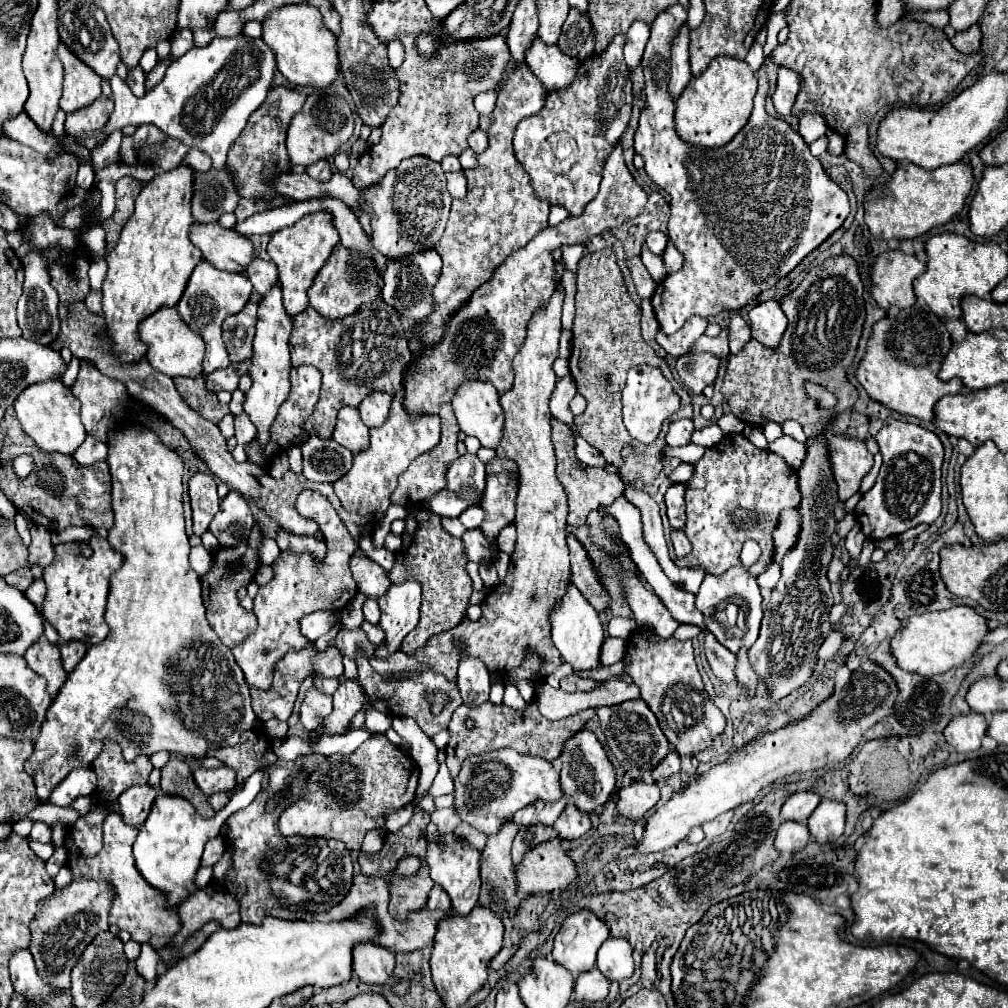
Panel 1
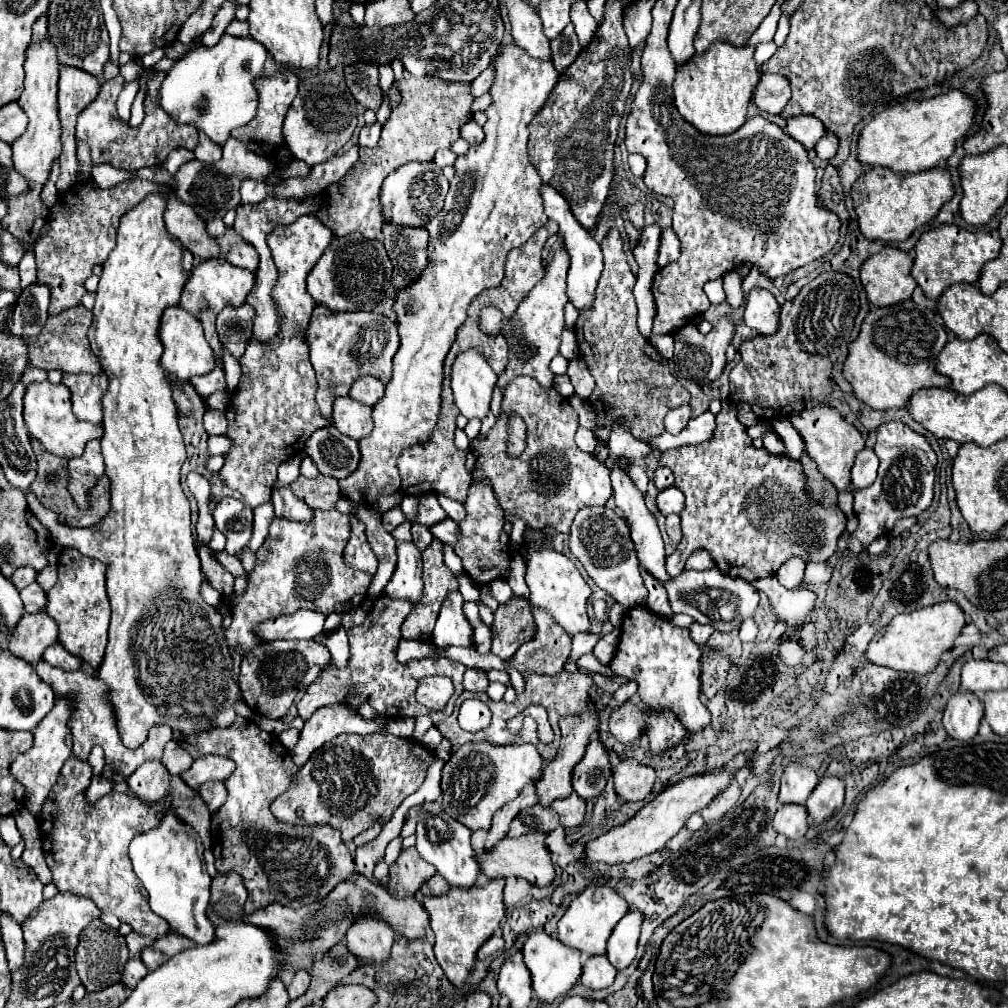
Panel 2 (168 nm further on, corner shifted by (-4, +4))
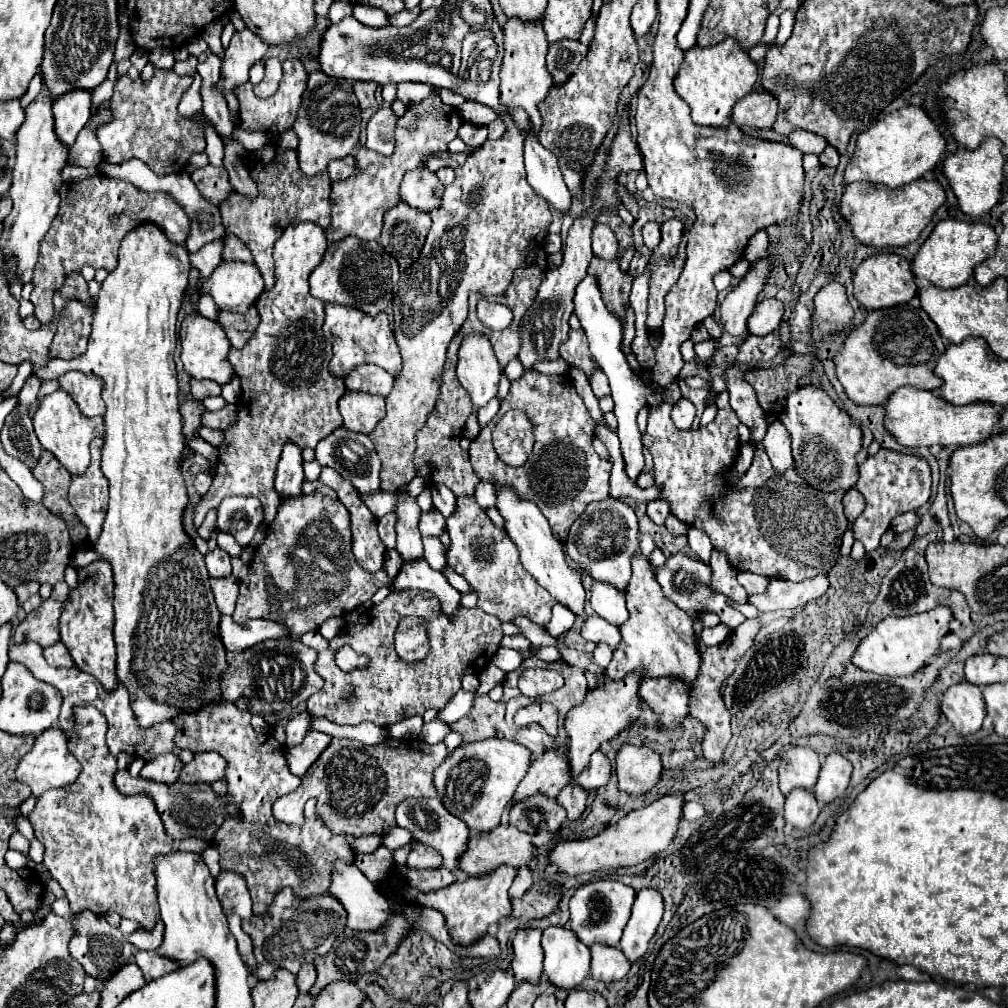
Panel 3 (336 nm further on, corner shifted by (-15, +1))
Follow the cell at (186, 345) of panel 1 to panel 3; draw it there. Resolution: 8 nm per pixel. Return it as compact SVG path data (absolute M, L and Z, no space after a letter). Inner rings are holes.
M194 312L194 314L188 314L182 324L180 324L180 344L182 344L182 352L180 352L180 358L182 358L182 364L184 364L184 370L196 378L196 380L204 380L204 378L210 378L218 384L226 384L230 378L232 378L232 366L228 362L228 350L230 350L230 342L222 330L222 326L214 320L208 320L204 318L202 314Z

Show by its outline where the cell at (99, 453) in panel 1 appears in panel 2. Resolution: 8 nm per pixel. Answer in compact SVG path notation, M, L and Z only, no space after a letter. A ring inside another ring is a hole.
M99 439L87 443L83 457L69 461L69 483L67 489L81 511L89 509L89 491L97 485L103 475L103 457L99 449Z

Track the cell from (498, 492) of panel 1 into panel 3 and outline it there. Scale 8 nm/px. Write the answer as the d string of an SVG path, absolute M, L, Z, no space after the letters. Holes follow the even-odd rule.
M474 496L458 498L458 508L446 520L446 526L452 540L446 554L448 564L472 584L478 594L480 610L496 616L502 622L508 622L514 616L528 616L536 624L546 624L550 620L550 610L556 600L552 600L552 596L522 568L516 544L508 540L506 532L494 526Z

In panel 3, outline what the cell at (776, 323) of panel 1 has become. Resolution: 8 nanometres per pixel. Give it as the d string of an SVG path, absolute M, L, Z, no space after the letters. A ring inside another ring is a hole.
M766 298L756 304L752 316L748 318L748 330L750 334L756 336L772 334L780 326L782 316L784 316L784 304L776 298Z

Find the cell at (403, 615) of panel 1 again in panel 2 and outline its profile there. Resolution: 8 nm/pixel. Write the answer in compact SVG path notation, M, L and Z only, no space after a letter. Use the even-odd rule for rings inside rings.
M397 543L397 567L385 587L389 597L405 597L413 603L421 599L421 551L415 543Z

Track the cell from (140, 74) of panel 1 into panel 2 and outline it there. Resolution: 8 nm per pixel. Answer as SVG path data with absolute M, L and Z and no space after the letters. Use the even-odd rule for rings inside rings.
M131 59L129 63L126 63L125 65L119 65L119 73L123 79L125 79L125 81L129 81L129 79L135 79L139 71L143 71L143 67L141 67L139 59Z

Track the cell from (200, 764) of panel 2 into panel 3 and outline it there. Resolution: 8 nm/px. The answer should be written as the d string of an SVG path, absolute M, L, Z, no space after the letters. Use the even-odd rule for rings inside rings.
M216 752L196 754L194 760L182 768L180 780L186 784L196 784L196 782L212 784L212 782L224 778L224 766L226 764L228 762L224 758L220 758Z

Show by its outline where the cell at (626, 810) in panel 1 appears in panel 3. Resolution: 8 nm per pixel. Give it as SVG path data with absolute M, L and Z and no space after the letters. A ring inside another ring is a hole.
M622 746L616 756L616 774L622 792L644 796L660 782L662 760L644 746Z

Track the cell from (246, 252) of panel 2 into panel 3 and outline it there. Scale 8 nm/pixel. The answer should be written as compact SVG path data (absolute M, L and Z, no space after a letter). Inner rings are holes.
M232 234L226 240L226 246L224 246L224 254L222 256L224 256L224 260L240 260L240 262L254 264L252 252L248 252L248 246L240 238L236 238Z

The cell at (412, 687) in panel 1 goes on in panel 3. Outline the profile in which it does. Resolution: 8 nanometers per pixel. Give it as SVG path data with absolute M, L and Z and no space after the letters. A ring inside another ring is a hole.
M394 590L384 602L364 610L356 624L344 626L344 632L330 640L332 650L350 644L358 654L366 656L368 664L374 664L374 668L342 672L334 664L332 650L320 652L316 672L324 678L324 688L306 700L308 712L312 716L326 716L336 724L372 722L376 726L390 726L408 716L424 714L428 708L442 710L460 690L460 678L464 674L478 674L490 662L490 656L494 656L504 636L500 626L502 622L496 616L480 608L460 608L454 620L450 620L432 592ZM404 616L422 616L428 620L430 654L416 664L400 660L394 650L394 632Z

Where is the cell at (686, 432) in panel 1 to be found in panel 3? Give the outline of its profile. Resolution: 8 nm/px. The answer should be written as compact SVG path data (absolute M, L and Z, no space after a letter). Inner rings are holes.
M680 398L678 402L674 402L672 420L674 420L676 428L680 428L680 430L690 430L694 416L696 416L696 406L694 406L690 400Z

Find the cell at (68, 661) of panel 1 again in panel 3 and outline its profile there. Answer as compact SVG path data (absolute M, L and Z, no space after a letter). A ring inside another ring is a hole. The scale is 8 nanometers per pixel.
M62 642L44 648L44 658L46 658L46 662L48 662L50 666L64 666L64 668L76 666L74 660L72 660L72 656L68 654L68 648L66 648Z

